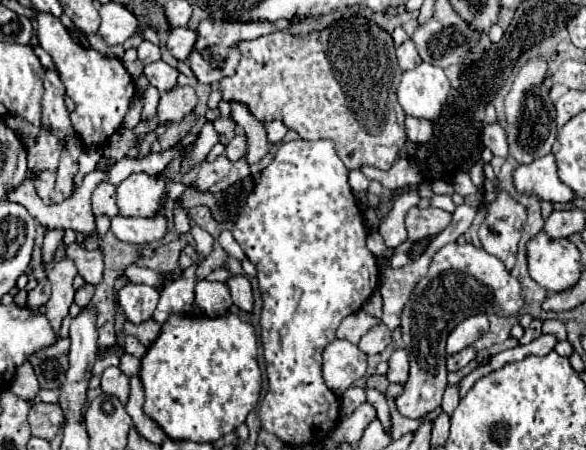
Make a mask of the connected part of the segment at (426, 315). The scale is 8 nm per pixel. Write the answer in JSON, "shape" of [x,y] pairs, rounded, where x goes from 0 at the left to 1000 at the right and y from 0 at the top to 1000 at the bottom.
{"shape":[[[768,540],[754,549],[734,589],[727,616],[706,638],[689,691],[686,691],[686,744],[693,780],[700,789],[700,838],[689,851],[689,873],[676,882],[676,904],[683,922],[700,931],[717,931],[737,918],[754,896],[754,873],[765,856],[761,847],[761,749],[765,740],[795,704],[816,696],[843,696],[850,664],[850,700],[870,704],[884,700],[894,682],[891,633],[863,602],[860,584],[843,567],[816,553],[802,540],[782,544]]]}

